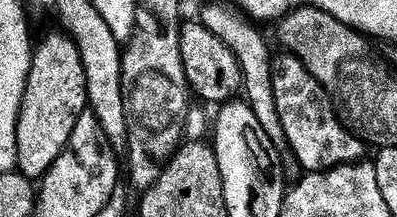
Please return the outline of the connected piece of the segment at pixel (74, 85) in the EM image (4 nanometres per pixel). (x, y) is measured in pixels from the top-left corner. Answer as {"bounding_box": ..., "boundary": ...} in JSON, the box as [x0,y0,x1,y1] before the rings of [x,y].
{"bounding_box":[17,32,88,180],"boundary":[[[57,32],[58,34],[50,34],[42,43],[37,43],[36,49],[32,54],[30,64],[30,75],[28,76],[28,84],[26,85],[26,94],[22,98],[22,111],[18,114],[18,165],[17,173],[31,180],[41,180],[46,177],[47,172],[52,168],[52,164],[56,164],[56,160],[62,157],[66,150],[66,145],[70,142],[72,136],[72,128],[76,128],[76,120],[80,120],[82,114],[87,113],[88,99],[86,96],[86,73],[84,72],[84,64],[80,60],[80,52],[78,45],[70,39],[65,33]]]}

